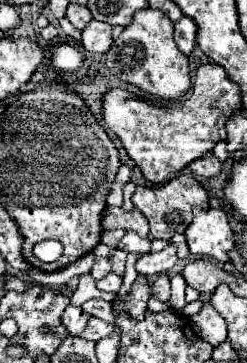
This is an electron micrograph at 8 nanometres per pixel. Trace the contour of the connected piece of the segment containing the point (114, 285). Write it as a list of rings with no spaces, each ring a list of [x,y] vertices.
[[[109,273],[107,277],[103,277],[103,279],[99,279],[99,281],[97,281],[97,287],[99,287],[101,291],[111,291],[111,293],[117,293],[117,291],[121,289],[121,283],[123,283],[123,279],[121,279],[119,275]]]

